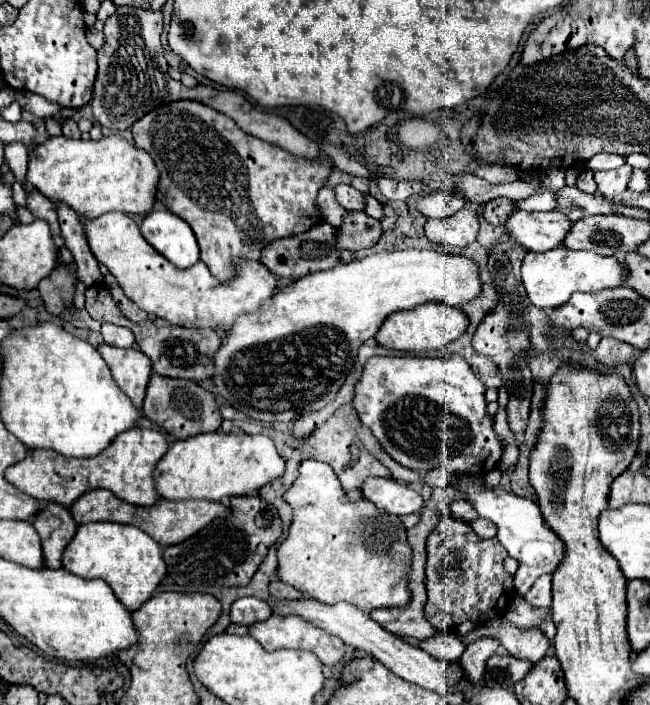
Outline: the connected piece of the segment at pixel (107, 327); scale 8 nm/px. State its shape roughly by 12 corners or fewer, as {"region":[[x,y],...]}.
{"region":[[104,322],[100,332],[110,346],[132,348],[134,334]]}

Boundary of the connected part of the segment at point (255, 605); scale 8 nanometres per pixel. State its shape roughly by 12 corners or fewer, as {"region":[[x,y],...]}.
{"region":[[238,598],[230,608],[234,624],[252,626],[272,616],[258,598]]}

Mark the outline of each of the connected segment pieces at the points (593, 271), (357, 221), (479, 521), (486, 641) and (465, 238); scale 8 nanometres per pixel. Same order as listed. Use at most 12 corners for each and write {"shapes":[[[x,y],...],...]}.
{"shapes":[[[566,248],[528,252],[522,282],[536,308],[574,292],[620,288],[626,264]],[[346,212],[338,250],[372,248],[382,226],[366,212]],[[486,518],[470,522],[480,538],[494,538],[496,526]],[[494,638],[472,642],[460,658],[466,678],[486,686],[486,660],[496,652]],[[462,208],[428,220],[428,240],[460,246],[476,240],[478,216]]]}

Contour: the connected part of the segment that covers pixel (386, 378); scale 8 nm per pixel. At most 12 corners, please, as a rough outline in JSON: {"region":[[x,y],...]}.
{"region":[[456,354],[374,356],[354,396],[386,454],[484,476],[504,444]]}

